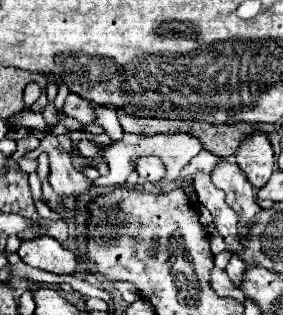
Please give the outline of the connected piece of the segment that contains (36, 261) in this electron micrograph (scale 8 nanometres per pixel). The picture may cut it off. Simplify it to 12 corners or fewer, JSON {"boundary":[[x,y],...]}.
{"boundary":[[50,236],[20,240],[18,256],[34,268],[72,274],[74,252]]}

